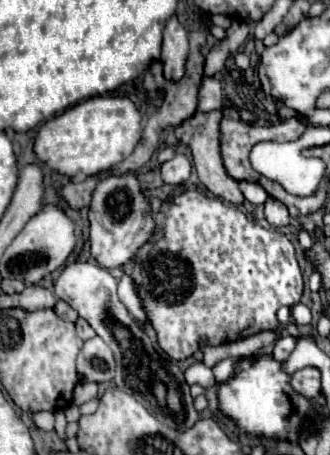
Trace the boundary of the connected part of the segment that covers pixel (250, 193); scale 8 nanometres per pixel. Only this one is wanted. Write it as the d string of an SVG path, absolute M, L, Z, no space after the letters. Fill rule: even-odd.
M240 182L240 190L246 196L246 200L254 206L264 206L268 200L266 190L260 184L250 184L250 182Z

